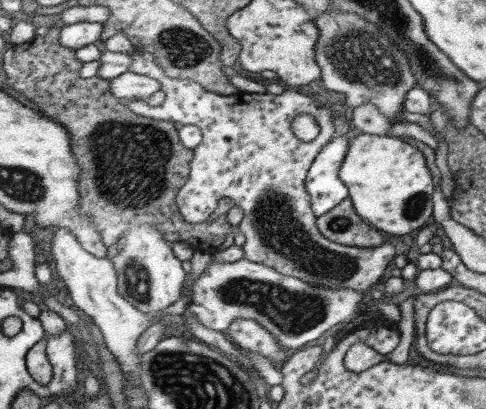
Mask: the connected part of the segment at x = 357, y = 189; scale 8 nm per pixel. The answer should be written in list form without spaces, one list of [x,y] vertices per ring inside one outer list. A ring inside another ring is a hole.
[[[361,133],[350,138],[345,160],[338,170],[338,179],[351,194],[349,199],[355,202],[359,216],[379,232],[409,235],[431,221],[435,189],[431,183],[431,172],[421,151],[398,137]]]

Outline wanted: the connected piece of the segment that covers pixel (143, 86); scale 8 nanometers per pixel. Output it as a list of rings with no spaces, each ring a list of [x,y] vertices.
[[[127,71],[112,79],[114,95],[126,106],[132,100],[148,100],[153,94],[162,90],[162,84],[147,76],[133,71]]]

